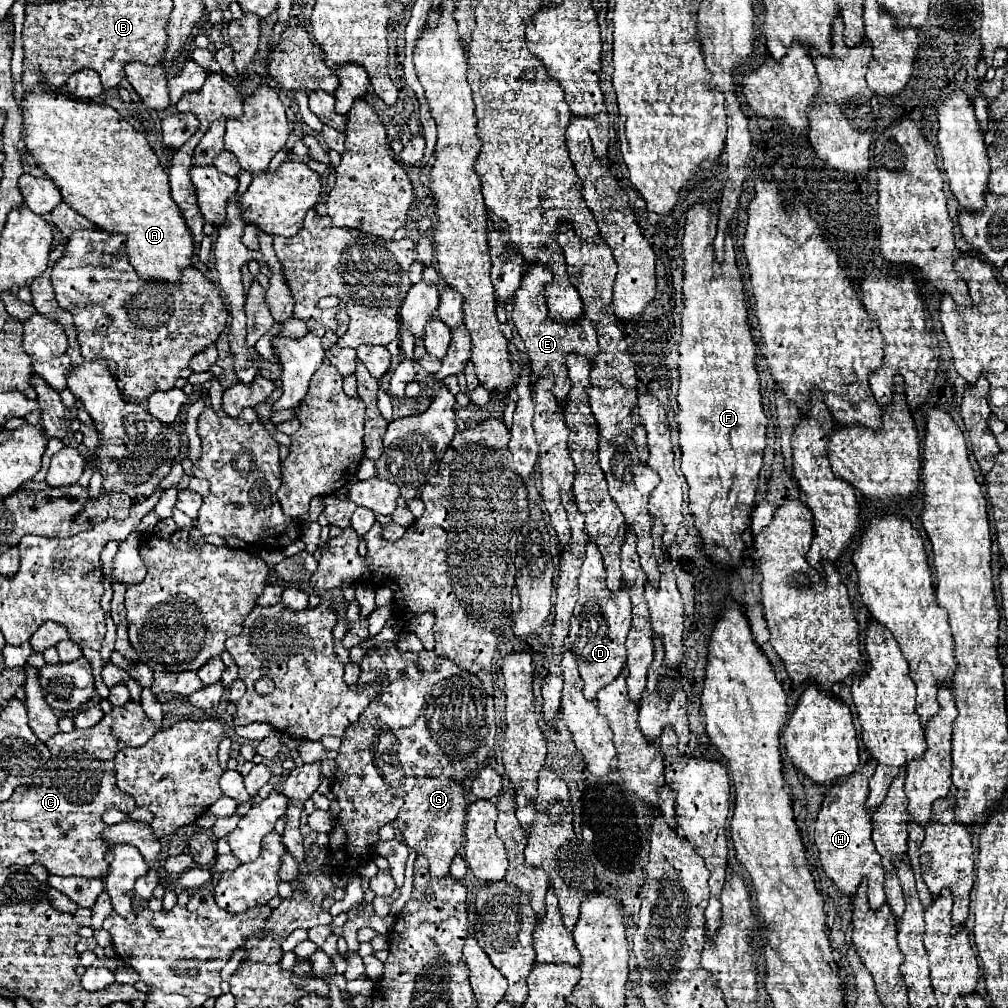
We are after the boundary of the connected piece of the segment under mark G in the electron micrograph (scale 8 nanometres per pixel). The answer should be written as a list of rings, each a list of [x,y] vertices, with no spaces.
[[[427,776],[405,794],[405,804],[401,806],[395,826],[403,834],[407,846],[417,854],[429,860],[429,872],[433,880],[441,880],[449,876],[451,860],[457,856],[463,844],[463,824],[465,824],[465,810],[467,800],[463,796],[461,784],[453,782],[445,776]]]

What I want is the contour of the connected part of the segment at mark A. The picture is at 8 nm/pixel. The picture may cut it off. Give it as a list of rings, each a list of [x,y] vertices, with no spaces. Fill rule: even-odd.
[[[37,86],[33,94],[23,98],[23,140],[35,162],[49,174],[63,194],[63,200],[69,206],[89,218],[95,226],[105,232],[121,232],[127,236],[125,246],[131,266],[143,278],[157,278],[169,284],[179,282],[181,272],[193,264],[197,254],[193,234],[185,224],[181,210],[169,194],[167,170],[161,168],[159,158],[151,150],[149,142],[141,132],[137,132],[127,120],[119,116],[117,110],[105,104],[83,104],[75,102],[69,96],[63,96],[59,90],[47,90]]]

